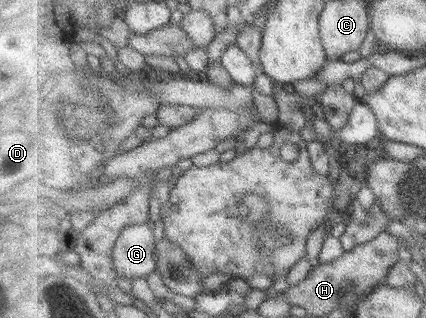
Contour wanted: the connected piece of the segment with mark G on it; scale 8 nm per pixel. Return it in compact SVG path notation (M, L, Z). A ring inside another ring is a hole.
M145 223L128 226L120 235L114 249L114 260L118 279L128 277L147 278L159 269L157 249L160 241L156 240L154 224Z

